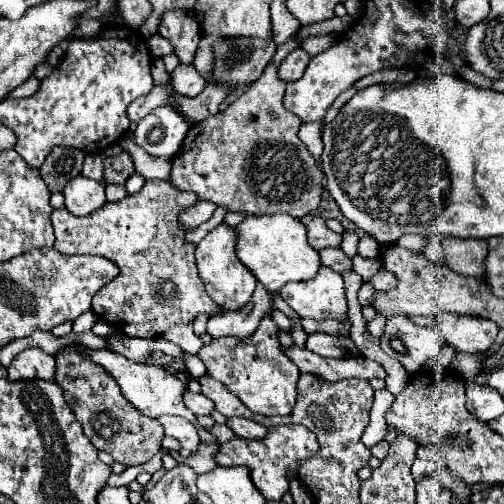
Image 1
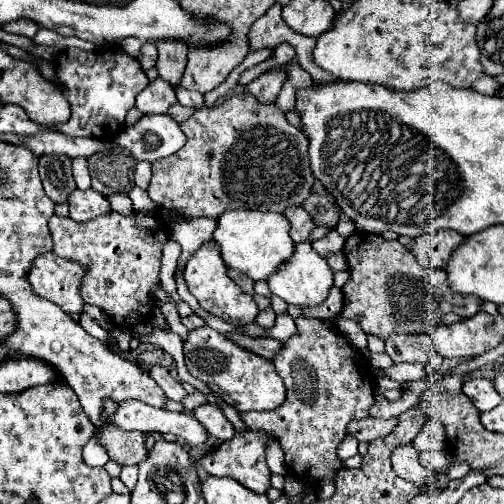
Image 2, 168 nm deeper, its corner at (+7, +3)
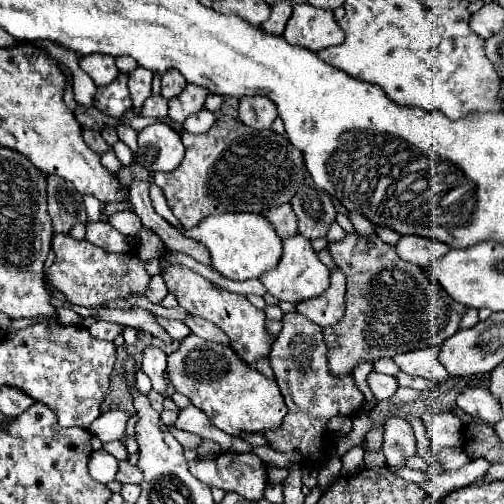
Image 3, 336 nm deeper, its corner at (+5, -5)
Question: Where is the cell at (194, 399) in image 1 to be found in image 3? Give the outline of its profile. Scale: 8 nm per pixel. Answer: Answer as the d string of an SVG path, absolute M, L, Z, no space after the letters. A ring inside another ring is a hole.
M146 348L144 350L144 358L142 358L142 370L144 374L152 380L152 388L166 396L166 388L168 388L168 382L166 382L166 354L160 350L160 348Z

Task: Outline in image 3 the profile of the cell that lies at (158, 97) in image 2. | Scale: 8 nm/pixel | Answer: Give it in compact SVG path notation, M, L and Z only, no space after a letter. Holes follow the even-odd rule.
M150 96L140 112L140 116L146 118L164 118L166 114L168 114L168 100L164 96Z

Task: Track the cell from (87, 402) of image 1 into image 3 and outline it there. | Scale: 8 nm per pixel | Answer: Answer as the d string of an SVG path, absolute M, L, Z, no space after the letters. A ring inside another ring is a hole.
M122 460L118 464L116 480L122 482L122 484L140 484L142 482L142 472L138 472L138 466L130 464L128 460Z

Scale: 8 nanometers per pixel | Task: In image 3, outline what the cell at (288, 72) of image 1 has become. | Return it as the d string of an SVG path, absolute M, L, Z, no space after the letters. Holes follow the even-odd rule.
M246 96L240 100L240 114L238 118L256 130L270 128L272 122L278 118L278 110L268 96Z

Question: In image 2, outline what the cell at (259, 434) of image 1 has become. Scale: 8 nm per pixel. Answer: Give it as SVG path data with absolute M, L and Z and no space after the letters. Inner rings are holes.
M202 404L194 410L194 418L204 424L204 428L216 436L220 442L226 442L226 440L232 440L234 436L234 426L230 424L230 420L222 414L220 408L212 406L212 404Z

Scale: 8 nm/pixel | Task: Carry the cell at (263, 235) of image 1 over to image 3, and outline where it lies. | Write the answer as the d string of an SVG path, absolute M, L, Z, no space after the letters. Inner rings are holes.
M216 214L204 218L196 228L183 229L182 234L202 242L212 256L212 266L230 280L260 278L278 266L282 258L282 238L270 228L270 220L260 214Z

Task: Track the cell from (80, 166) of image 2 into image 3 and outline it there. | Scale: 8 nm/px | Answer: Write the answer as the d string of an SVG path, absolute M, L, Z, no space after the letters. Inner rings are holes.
M84 196L84 204L88 210L88 220L100 218L100 200L94 200L94 196Z

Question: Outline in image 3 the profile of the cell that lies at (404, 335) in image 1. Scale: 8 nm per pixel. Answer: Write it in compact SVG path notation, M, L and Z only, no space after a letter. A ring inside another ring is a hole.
M434 346L398 354L398 356L394 356L394 362L406 374L422 376L422 378L428 378L432 382L446 382L448 380L448 372L440 364L438 348L434 348Z

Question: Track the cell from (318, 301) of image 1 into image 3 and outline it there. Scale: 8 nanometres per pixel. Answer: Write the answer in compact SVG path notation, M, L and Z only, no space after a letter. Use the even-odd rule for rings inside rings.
M298 234L298 236L292 236L292 238L284 240L284 254L282 254L278 266L274 270L266 272L260 278L260 282L278 300L298 304L298 302L304 302L304 300L318 298L330 288L330 270L320 262L320 258L312 250L310 242Z

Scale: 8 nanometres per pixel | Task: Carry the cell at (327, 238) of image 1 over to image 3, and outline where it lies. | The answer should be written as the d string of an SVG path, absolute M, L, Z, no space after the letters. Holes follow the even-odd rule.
M282 204L278 208L270 208L270 212L266 212L266 218L274 224L276 232L282 238L298 234L298 218L296 218L294 210L290 208L290 204Z

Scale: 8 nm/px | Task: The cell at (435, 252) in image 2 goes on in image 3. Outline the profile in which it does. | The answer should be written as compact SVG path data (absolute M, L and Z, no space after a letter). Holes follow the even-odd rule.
M402 236L400 242L396 244L396 250L402 260L412 262L426 270L434 260L446 256L452 248L448 244L442 244L440 240L430 240L422 236Z

